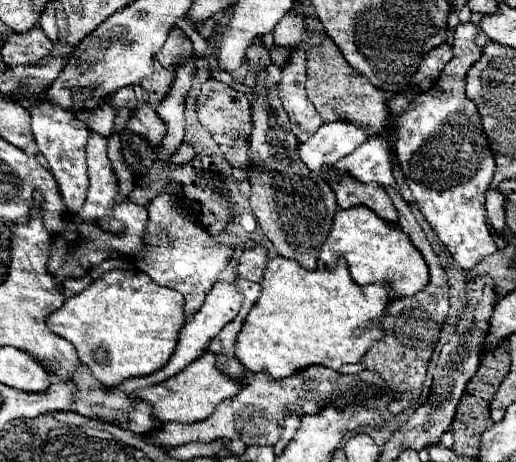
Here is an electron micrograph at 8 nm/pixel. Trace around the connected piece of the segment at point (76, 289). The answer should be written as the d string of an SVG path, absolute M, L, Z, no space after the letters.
M84 275L84 277L80 277L80 279L70 279L70 281L66 281L66 283L64 283L64 297L68 299L68 297L78 295L78 293L84 291L92 281L94 281L94 279L92 279L90 275Z

